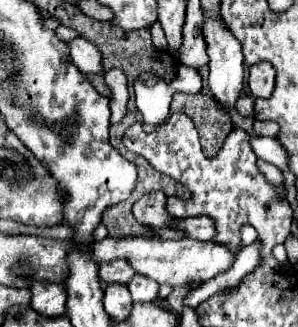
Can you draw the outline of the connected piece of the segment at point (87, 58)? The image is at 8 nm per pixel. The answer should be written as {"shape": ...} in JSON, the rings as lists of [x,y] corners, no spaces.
{"shape":[[[74,38],[68,42],[72,62],[84,72],[84,74],[102,74],[102,52],[96,50],[96,46],[86,38]]]}

